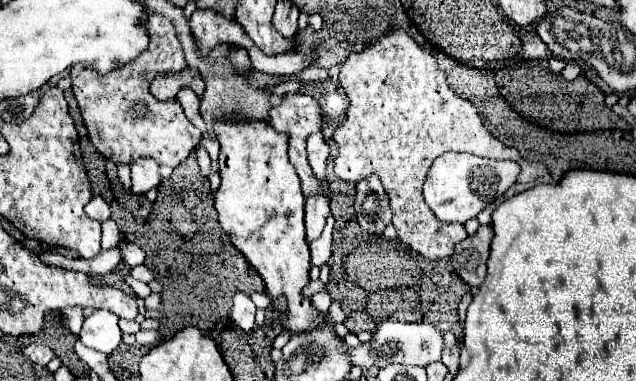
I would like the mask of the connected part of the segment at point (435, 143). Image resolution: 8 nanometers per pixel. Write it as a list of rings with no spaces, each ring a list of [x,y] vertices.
[[[392,30],[386,38],[380,38],[372,46],[366,46],[362,52],[352,52],[346,62],[342,64],[340,72],[340,86],[346,90],[350,98],[350,106],[346,112],[344,124],[334,132],[334,140],[338,142],[338,158],[334,160],[334,174],[344,182],[360,182],[360,178],[368,178],[368,174],[378,174],[382,178],[384,190],[389,198],[392,212],[392,224],[398,232],[400,242],[408,244],[414,252],[424,258],[440,260],[448,258],[454,252],[454,246],[462,242],[468,234],[464,224],[444,224],[440,222],[434,212],[426,206],[422,196],[422,184],[432,162],[444,152],[470,152],[484,158],[500,158],[500,160],[516,160],[522,168],[518,182],[532,182],[546,174],[548,170],[540,162],[524,160],[518,148],[502,144],[494,138],[488,128],[482,124],[482,118],[472,106],[472,102],[464,102],[464,98],[452,94],[444,78],[444,70],[440,70],[440,50],[436,50],[428,40],[426,48],[420,46],[412,36],[404,30]]]

